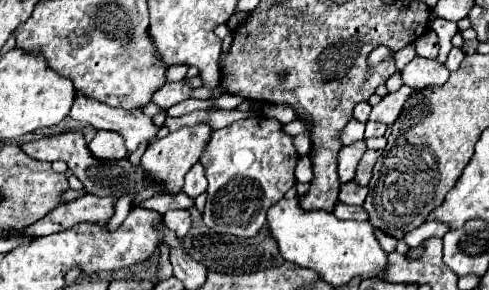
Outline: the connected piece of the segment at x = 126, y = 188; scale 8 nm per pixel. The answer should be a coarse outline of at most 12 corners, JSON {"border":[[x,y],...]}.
{"border":[[81,132],[21,148],[31,158],[65,160],[95,196],[131,204],[165,194],[141,164],[95,158]]}

